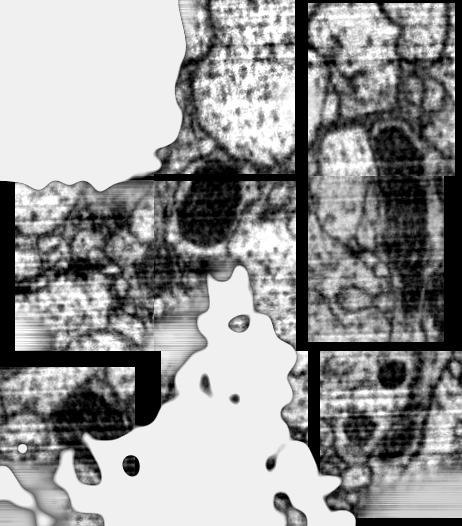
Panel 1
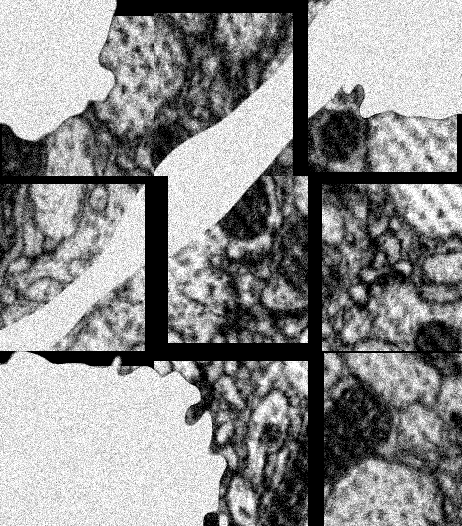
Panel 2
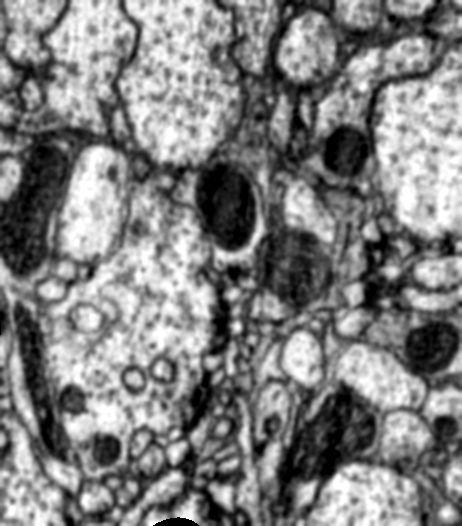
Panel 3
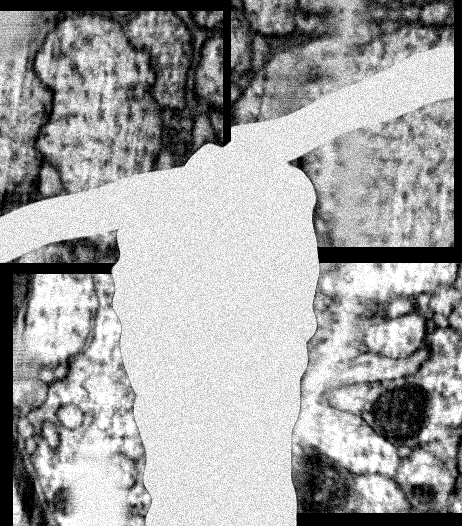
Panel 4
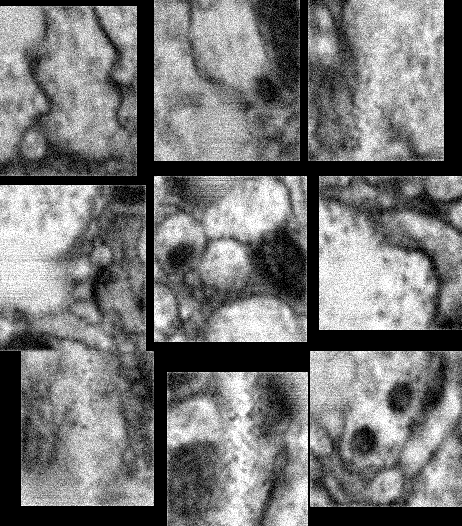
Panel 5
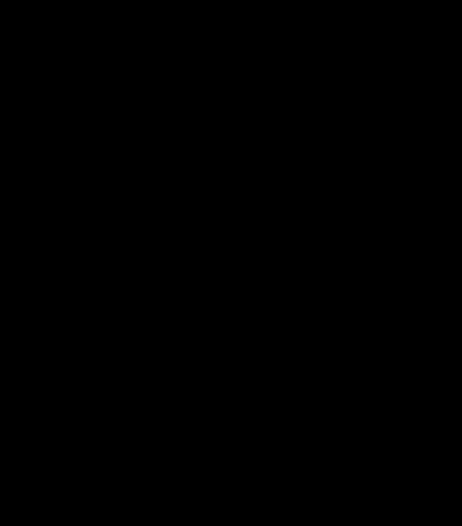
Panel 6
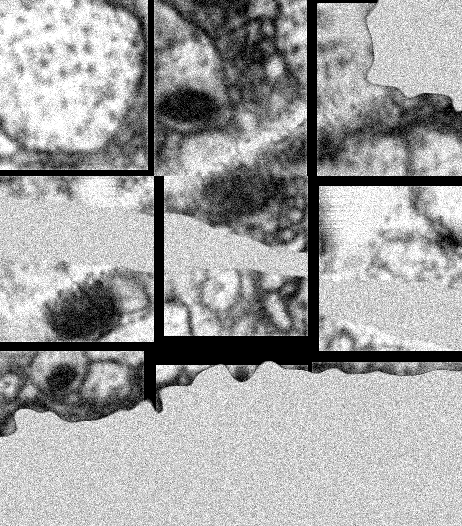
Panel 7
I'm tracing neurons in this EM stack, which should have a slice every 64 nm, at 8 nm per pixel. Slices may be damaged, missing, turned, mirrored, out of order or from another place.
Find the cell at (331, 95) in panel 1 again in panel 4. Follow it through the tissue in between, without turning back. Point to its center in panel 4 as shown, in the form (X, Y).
(49, 185)

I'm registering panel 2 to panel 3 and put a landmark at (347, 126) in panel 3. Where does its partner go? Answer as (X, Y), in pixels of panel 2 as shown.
(339, 115)

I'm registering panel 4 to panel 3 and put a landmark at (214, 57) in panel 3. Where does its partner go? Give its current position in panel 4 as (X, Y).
(131, 98)

